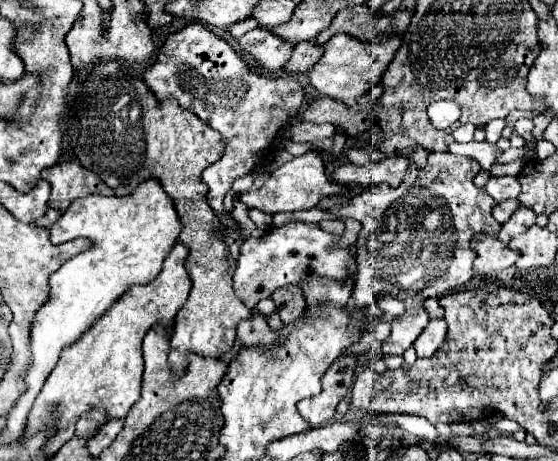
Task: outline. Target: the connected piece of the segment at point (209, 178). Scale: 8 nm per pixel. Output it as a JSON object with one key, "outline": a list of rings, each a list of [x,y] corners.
{"outline":[[[191,23],[165,41],[155,65],[145,71],[145,83],[157,97],[157,103],[173,97],[197,117],[209,117],[209,127],[221,133],[225,143],[223,157],[203,171],[203,181],[209,187],[207,203],[219,217],[227,213],[223,197],[233,181],[263,161],[281,127],[299,115],[303,101],[303,89],[295,77],[265,77],[253,73],[223,39],[201,23]]]}

